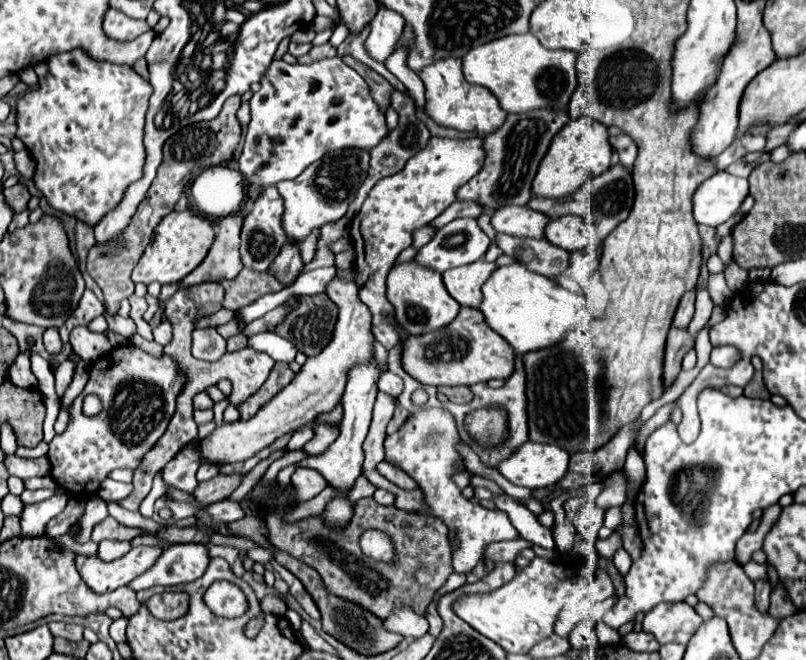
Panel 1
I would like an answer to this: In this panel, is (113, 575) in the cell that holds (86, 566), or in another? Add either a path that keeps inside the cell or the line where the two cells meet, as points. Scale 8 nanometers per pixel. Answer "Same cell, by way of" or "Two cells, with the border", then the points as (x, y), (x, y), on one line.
Same cell, by way of (104, 569)

